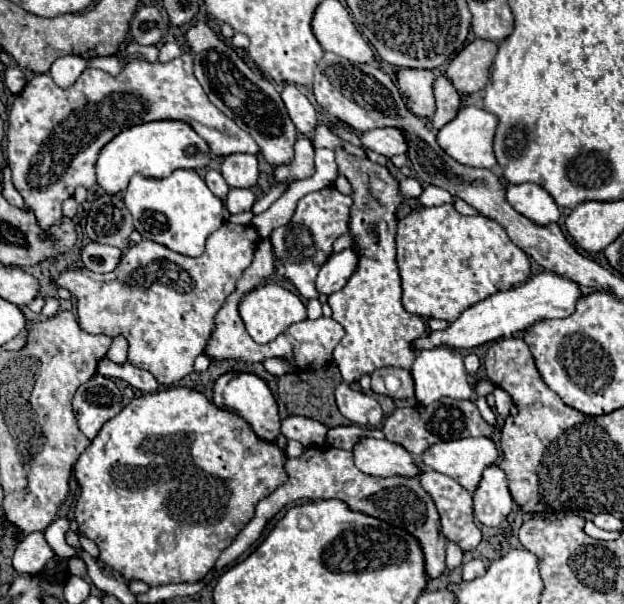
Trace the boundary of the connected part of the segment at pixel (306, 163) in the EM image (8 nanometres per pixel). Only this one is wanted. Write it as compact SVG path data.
M299 137L295 143L295 157L293 163L275 167L275 179L305 179L315 173L315 163L313 163L313 145L309 139Z

